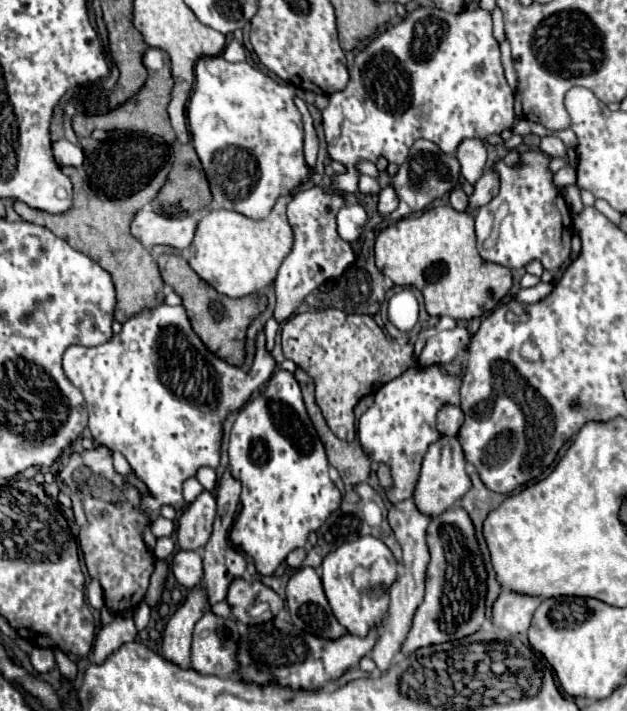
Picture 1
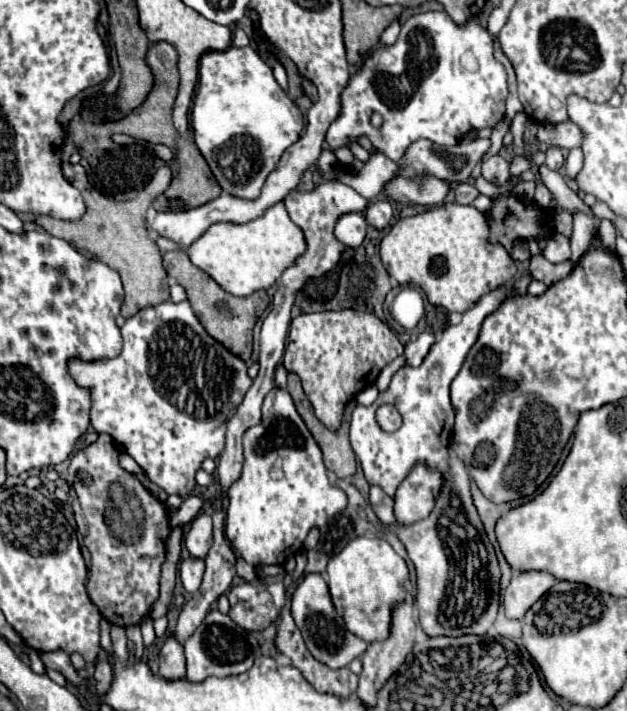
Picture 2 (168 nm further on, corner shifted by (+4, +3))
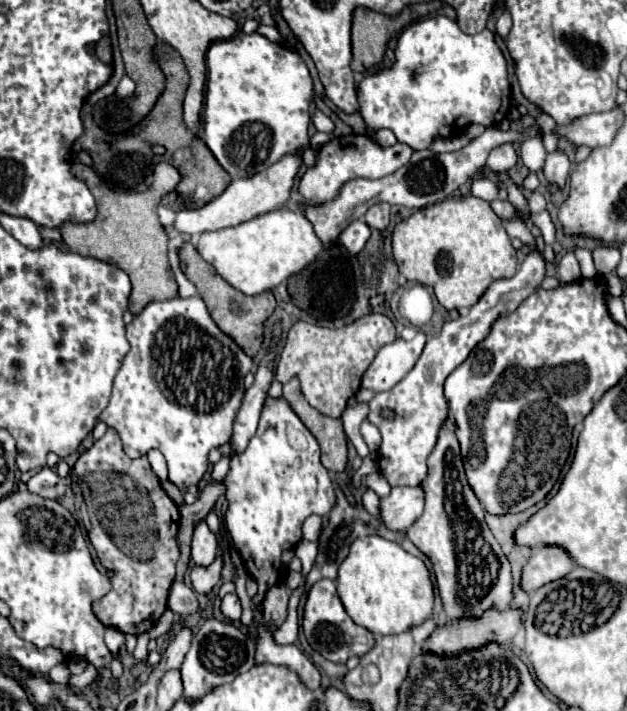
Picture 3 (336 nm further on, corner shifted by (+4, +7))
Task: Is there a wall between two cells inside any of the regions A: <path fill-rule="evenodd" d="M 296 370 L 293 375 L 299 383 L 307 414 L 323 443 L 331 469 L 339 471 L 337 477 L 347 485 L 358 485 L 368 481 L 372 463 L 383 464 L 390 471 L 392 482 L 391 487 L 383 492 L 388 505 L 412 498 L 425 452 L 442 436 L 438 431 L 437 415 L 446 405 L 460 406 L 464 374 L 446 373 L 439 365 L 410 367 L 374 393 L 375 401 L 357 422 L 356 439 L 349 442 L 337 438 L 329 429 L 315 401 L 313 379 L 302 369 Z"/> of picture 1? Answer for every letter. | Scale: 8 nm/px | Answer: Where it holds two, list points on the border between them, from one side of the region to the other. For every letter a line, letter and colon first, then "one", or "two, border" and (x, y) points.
A: two, border (357, 437), (359, 446), (372, 462)

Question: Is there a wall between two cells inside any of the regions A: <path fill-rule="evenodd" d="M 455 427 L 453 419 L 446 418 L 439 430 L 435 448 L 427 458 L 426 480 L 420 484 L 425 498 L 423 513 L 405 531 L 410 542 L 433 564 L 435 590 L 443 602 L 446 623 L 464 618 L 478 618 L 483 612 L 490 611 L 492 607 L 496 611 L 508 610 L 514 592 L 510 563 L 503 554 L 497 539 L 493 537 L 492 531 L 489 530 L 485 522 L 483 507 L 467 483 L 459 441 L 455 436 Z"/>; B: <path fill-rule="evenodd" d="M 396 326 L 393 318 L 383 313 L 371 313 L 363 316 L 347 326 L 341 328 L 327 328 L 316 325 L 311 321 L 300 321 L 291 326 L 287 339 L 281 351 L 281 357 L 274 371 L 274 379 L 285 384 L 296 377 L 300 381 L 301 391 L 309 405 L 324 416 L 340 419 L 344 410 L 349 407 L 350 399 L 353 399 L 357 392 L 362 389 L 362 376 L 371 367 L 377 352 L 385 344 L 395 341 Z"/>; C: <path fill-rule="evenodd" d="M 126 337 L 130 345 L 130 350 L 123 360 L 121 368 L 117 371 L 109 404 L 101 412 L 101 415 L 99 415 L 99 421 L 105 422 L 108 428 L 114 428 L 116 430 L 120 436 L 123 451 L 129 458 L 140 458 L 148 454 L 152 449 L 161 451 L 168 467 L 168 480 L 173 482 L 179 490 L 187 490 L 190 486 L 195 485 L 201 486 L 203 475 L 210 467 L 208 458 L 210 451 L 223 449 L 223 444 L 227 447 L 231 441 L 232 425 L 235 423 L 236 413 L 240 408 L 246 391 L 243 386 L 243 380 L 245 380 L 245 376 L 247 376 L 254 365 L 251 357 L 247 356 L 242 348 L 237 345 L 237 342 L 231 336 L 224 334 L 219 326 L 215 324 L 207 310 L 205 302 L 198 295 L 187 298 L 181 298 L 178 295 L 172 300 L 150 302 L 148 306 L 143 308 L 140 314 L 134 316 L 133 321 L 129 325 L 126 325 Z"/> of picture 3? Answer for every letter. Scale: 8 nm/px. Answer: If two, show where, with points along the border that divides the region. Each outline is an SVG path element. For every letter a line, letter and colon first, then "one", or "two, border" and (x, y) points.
A: one
B: one
C: one

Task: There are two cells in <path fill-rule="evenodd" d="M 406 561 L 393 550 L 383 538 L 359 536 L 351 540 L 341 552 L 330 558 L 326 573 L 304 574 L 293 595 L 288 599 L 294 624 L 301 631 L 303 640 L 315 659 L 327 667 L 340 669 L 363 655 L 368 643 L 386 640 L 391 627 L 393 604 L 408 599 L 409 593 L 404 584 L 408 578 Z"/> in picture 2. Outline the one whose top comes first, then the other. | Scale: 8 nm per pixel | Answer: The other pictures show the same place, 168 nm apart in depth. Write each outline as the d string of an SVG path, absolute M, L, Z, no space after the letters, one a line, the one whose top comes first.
M359 536L351 540L336 556L330 558L326 567L325 579L335 611L343 618L347 630L362 638L364 642L371 643L386 640L389 637L393 604L410 598L404 585L408 575L406 561L383 538Z
M304 574L288 600L294 624L301 631L308 651L315 659L327 664L327 667L340 669L350 666L354 659L363 655L368 643L347 630L343 618L335 611L325 574Z

